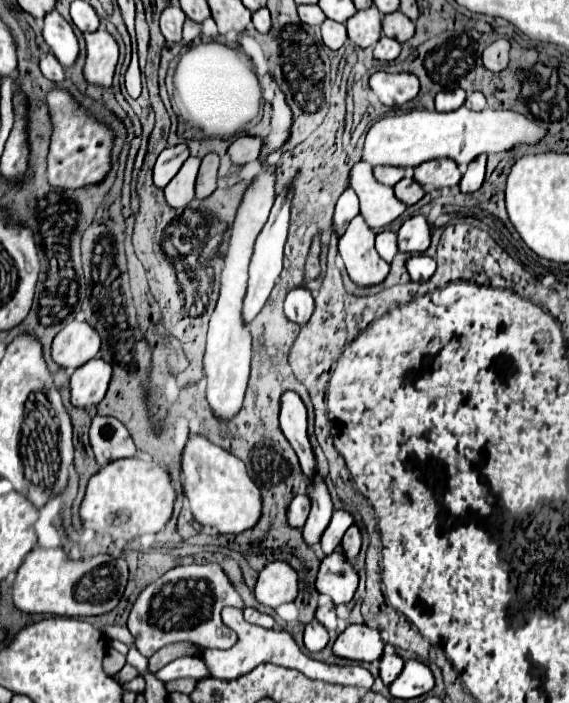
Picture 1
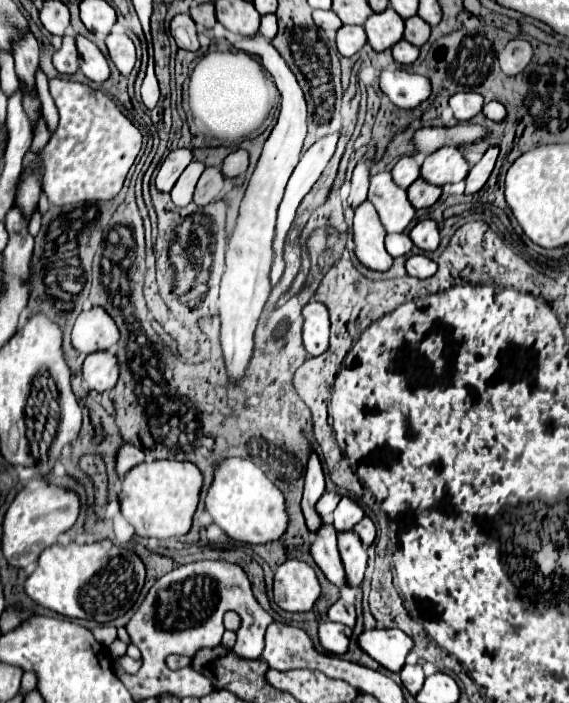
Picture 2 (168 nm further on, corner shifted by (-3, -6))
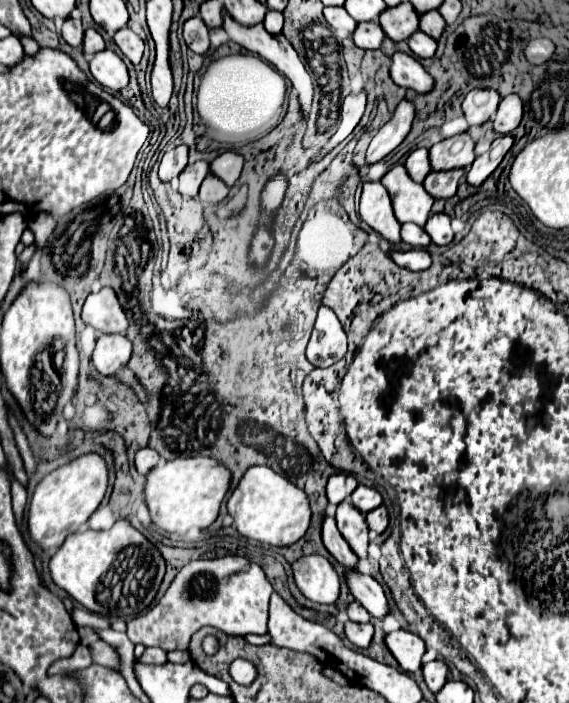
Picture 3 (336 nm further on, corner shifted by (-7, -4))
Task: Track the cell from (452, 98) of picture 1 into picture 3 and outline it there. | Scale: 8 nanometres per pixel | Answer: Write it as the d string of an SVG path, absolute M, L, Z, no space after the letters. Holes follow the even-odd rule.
M470 90L462 102L462 112L470 126L480 126L496 112L500 102L498 92L494 90Z

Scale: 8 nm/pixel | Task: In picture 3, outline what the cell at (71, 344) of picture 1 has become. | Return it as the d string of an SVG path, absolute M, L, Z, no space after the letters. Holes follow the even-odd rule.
M102 288L86 298L82 308L82 320L104 334L126 334L128 320L112 288Z

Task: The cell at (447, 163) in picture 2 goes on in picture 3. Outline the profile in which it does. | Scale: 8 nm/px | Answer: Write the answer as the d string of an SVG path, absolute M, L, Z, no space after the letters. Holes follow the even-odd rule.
M468 132L446 138L430 148L430 166L434 172L468 168L474 162L474 140Z

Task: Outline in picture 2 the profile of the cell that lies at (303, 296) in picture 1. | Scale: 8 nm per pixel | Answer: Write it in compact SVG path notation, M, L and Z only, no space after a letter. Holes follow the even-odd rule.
M310 300L304 310L304 348L308 356L324 354L330 346L330 320L328 310L316 300Z

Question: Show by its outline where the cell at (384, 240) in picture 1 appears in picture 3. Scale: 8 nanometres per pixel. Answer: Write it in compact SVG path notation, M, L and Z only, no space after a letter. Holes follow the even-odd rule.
M402 224L400 236L402 236L402 242L410 244L412 248L426 248L430 244L430 236L424 232L424 228L416 224Z

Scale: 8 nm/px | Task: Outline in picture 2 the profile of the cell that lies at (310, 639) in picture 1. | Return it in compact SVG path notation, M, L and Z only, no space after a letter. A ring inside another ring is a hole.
M322 622L320 624L320 644L324 650L342 656L348 652L352 628L342 626L338 622Z

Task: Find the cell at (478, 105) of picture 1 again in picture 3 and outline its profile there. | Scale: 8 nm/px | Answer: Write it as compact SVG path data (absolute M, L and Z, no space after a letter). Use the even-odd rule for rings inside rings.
M516 94L502 98L496 116L494 116L494 130L498 134L510 134L522 120L522 100Z

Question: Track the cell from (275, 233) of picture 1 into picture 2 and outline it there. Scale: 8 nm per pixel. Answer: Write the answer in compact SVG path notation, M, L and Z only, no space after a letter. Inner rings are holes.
M336 130L334 134L330 134L330 136L320 138L318 142L314 142L314 144L304 152L304 156L300 158L298 166L294 168L294 172L292 172L292 176L290 176L290 180L288 180L288 186L286 186L286 192L284 192L284 200L282 200L282 204L280 204L280 210L278 210L278 226L276 226L276 238L274 238L274 254L276 254L276 258L274 258L274 266L272 266L272 272L270 272L270 282L272 282L272 284L276 284L276 282L280 280L280 276L282 276L282 272L284 272L282 248L284 248L284 238L286 238L286 234L288 234L292 222L294 222L296 208L300 206L302 198L308 194L308 190L314 186L314 182L320 178L322 170L324 170L326 164L330 162L332 154L334 154L334 150L336 150L338 138L340 138L340 130Z

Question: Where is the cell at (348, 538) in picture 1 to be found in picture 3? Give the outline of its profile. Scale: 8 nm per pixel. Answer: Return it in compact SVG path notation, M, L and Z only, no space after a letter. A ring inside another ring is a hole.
M378 506L374 512L368 512L366 514L366 522L368 522L368 528L370 530L376 530L378 534L382 534L388 526L388 512L384 506Z

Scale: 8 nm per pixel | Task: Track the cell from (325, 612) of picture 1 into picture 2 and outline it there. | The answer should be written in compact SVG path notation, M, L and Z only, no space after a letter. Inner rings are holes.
M340 598L336 604L330 606L328 618L334 620L334 622L342 622L342 624L346 624L346 626L354 626L354 624L356 624L356 610L354 610L354 604L348 604L346 600Z

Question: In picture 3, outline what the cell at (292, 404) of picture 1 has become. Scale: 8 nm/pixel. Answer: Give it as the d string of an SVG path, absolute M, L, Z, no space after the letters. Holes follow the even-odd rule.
M324 516L322 522L322 542L326 546L326 550L346 568L356 568L358 558L354 558L354 552L350 552L350 546L346 544L346 540L342 538L342 534L336 528L336 520L332 516Z

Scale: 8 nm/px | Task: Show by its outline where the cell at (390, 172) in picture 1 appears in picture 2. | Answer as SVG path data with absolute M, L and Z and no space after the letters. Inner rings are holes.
M404 156L396 162L396 166L392 168L392 178L398 186L408 188L414 180L420 178L420 166L416 162L414 156Z

